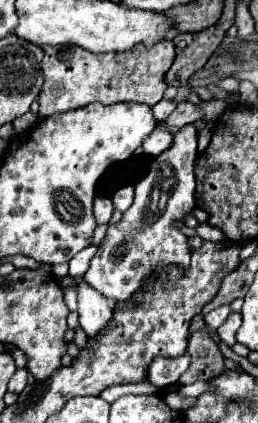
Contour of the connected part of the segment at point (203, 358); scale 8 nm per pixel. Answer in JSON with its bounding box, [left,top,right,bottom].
[179,331,225,385]

